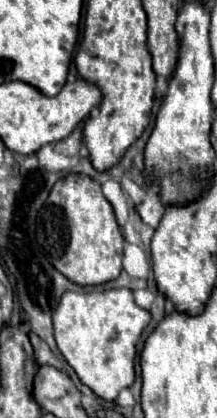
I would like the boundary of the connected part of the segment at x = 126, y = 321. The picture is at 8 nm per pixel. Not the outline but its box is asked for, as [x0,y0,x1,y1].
[53,288,151,402]

